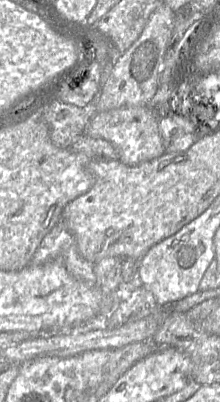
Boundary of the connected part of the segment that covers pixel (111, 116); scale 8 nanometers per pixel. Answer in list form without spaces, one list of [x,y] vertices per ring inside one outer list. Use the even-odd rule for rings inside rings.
[[[123,106],[97,112],[88,122],[85,134],[110,142],[118,152],[118,160],[128,166],[156,159],[165,153],[158,118],[149,106]]]

